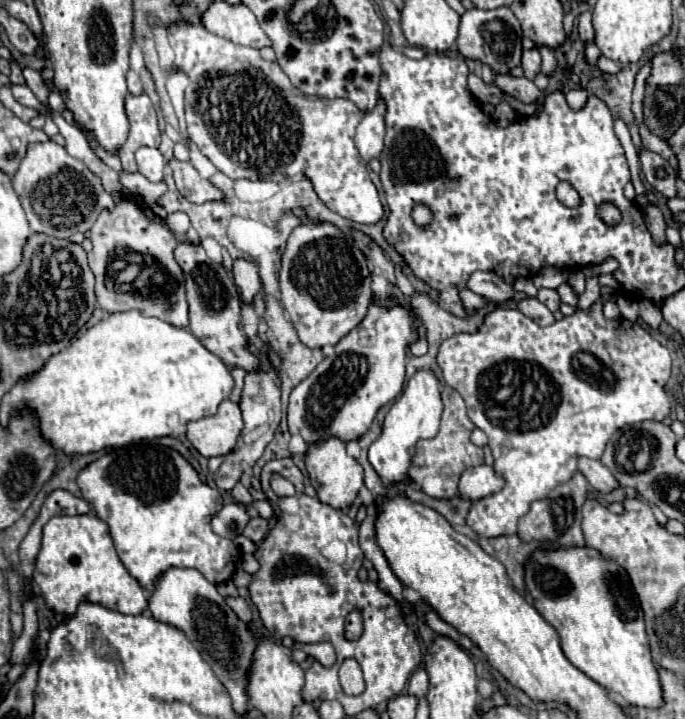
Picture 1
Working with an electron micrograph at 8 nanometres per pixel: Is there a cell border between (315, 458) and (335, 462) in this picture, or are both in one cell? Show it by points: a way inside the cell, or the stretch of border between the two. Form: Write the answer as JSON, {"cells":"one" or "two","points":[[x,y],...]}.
{"cells":"one","points":[[325,455]]}

